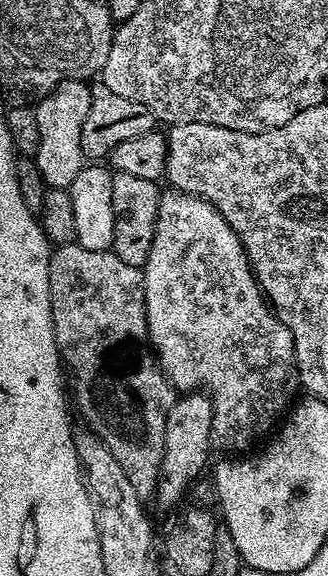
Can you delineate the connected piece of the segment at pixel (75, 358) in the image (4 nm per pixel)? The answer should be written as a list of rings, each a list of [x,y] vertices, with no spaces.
[[[62,244],[50,255],[48,292],[54,339],[65,369],[66,366],[70,369],[68,390],[72,395],[73,409],[76,414],[78,409],[89,432],[98,437],[115,457],[138,496],[149,499],[149,494],[151,497],[158,485],[164,452],[164,424],[176,401],[176,391],[148,349],[142,271],[132,264],[124,264],[113,249],[93,250],[77,244]]]

